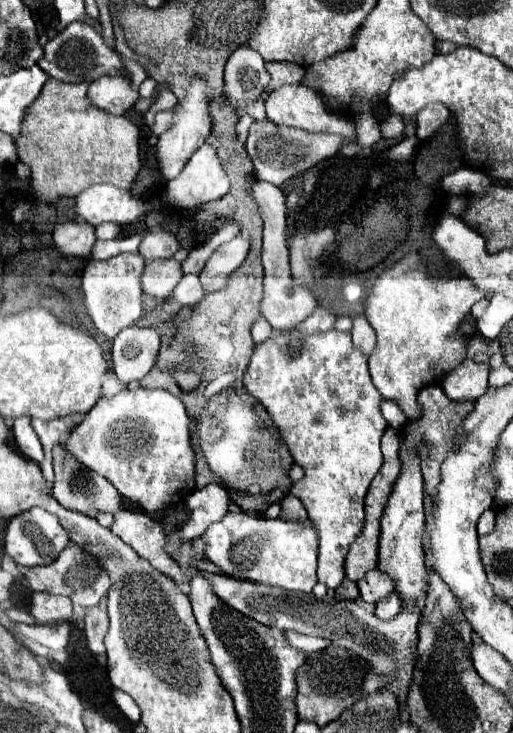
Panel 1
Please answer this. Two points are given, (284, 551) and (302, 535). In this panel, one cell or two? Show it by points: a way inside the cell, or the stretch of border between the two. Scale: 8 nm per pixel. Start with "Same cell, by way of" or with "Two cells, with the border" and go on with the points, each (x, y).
Same cell, by way of (290, 542)

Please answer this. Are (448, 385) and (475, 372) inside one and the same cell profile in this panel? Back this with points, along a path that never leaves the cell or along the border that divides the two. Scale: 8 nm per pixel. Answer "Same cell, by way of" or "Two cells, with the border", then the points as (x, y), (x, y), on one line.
Same cell, by way of (457, 392), (475, 380)

